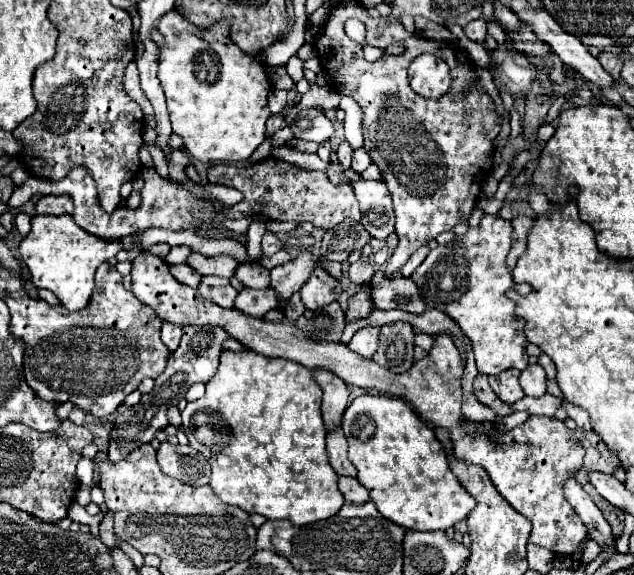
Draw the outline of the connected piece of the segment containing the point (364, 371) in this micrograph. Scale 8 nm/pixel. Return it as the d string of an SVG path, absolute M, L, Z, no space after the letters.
M142 250L132 260L132 292L134 296L148 304L162 320L178 324L178 326L222 326L228 330L228 334L236 340L240 340L246 348L268 356L268 358L286 358L294 360L306 368L326 368L334 374L338 374L348 386L358 386L366 390L376 390L380 394L390 394L408 400L416 412L430 420L436 426L442 426L450 432L454 454L460 460L472 462L482 466L488 476L492 478L498 492L508 500L508 504L526 516L532 522L532 532L528 542L538 544L542 548L548 548L554 556L572 556L578 548L578 544L588 534L588 526L576 516L574 508L568 504L568 500L562 494L562 482L570 472L578 472L584 456L584 464L578 472L580 482L588 480L588 472L600 470L606 474L612 474L618 466L616 456L608 452L604 442L600 444L600 436L595 431L585 431L577 428L575 434L580 441L576 440L574 430L566 428L562 420L548 418L548 416L530 416L524 424L512 428L510 432L500 432L492 422L470 422L462 414L462 374L464 364L458 346L454 344L450 334L438 332L434 334L432 350L412 364L412 368L404 374L392 374L386 368L378 366L376 362L362 358L360 354L348 350L346 344L340 342L326 342L326 340L312 340L308 338L298 326L290 322L264 322L260 318L252 318L236 308L222 308L214 302L204 300L196 290L188 288L186 284L180 284L170 274L170 264L164 262L162 256L156 256L152 252Z

